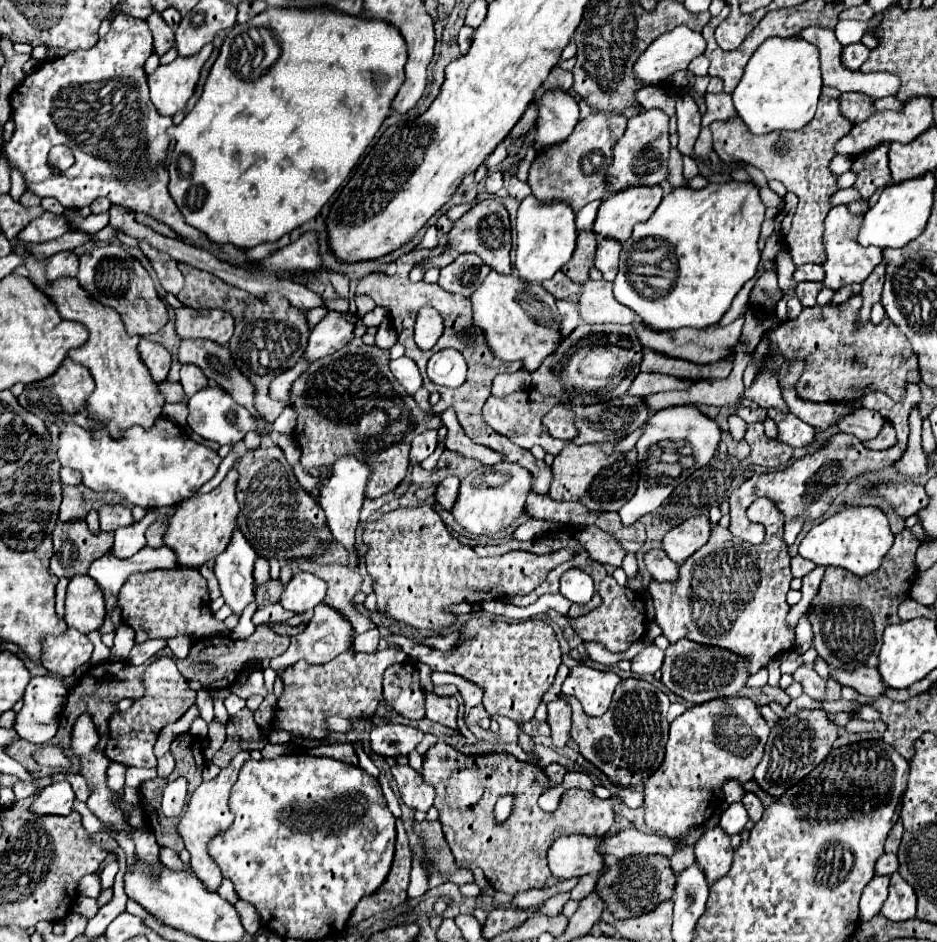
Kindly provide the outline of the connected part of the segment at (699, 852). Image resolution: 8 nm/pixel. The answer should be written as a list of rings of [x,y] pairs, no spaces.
[[[719,826],[711,828],[695,844],[695,858],[697,864],[703,868],[707,882],[717,882],[731,870],[733,850],[729,844],[729,836],[725,836],[725,832],[721,832]]]

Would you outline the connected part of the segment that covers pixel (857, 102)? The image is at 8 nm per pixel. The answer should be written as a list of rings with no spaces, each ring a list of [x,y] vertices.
[[[855,92],[841,94],[839,104],[841,104],[841,114],[845,118],[849,118],[851,122],[867,120],[867,116],[871,116],[875,112],[875,108],[871,106],[873,100],[867,98],[867,96],[863,96],[863,94],[855,94]]]

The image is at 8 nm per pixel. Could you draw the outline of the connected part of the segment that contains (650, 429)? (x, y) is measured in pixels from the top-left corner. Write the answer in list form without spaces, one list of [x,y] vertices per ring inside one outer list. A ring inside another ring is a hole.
[[[673,406],[673,408],[663,408],[655,412],[647,422],[641,438],[637,440],[637,464],[639,464],[639,484],[635,496],[619,510],[621,524],[629,526],[637,522],[641,516],[653,512],[659,508],[669,494],[681,484],[681,476],[689,476],[691,472],[699,470],[705,466],[721,440],[721,430],[719,426],[707,418],[705,414],[699,412],[697,406]],[[677,464],[681,468],[679,476],[671,476],[671,468]]]

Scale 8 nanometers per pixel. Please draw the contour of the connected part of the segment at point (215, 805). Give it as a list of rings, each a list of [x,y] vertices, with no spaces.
[[[253,750],[253,752],[239,752],[231,764],[227,768],[223,768],[219,772],[217,778],[209,780],[209,782],[203,782],[201,786],[197,786],[197,790],[191,794],[189,798],[189,804],[187,804],[187,810],[185,814],[179,818],[179,824],[177,824],[177,832],[179,836],[183,838],[185,842],[185,850],[191,854],[191,868],[193,868],[193,874],[199,878],[199,882],[203,884],[203,888],[207,888],[207,892],[217,892],[219,884],[221,884],[221,872],[219,868],[215,868],[215,862],[211,860],[211,856],[207,856],[207,842],[217,836],[221,830],[227,830],[231,826],[231,820],[233,820],[233,812],[229,810],[227,806],[227,800],[229,800],[229,790],[233,788],[235,780],[237,780],[237,774],[241,770],[241,766],[245,764],[245,760],[249,758],[261,758],[261,752],[259,750]]]

